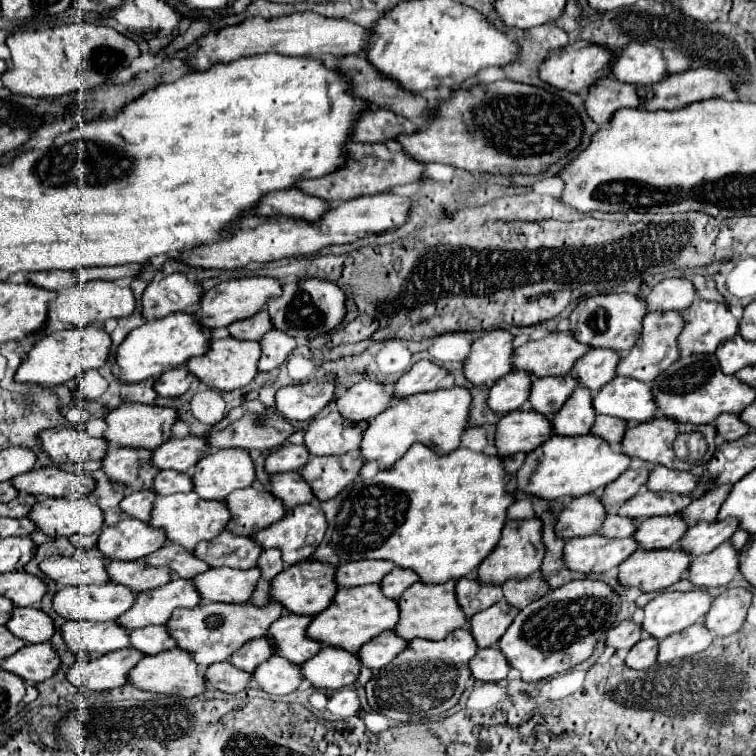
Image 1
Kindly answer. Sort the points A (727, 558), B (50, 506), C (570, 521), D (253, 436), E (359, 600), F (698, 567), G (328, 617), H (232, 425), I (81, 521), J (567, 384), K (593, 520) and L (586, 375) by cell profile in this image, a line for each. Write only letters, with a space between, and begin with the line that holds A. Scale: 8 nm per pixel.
A F
B I
C K
D H
E G
J
L

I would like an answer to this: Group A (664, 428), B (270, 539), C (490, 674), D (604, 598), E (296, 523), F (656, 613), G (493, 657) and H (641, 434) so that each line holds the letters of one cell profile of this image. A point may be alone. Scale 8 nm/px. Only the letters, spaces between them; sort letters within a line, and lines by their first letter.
A H
B E
C G
D
F

